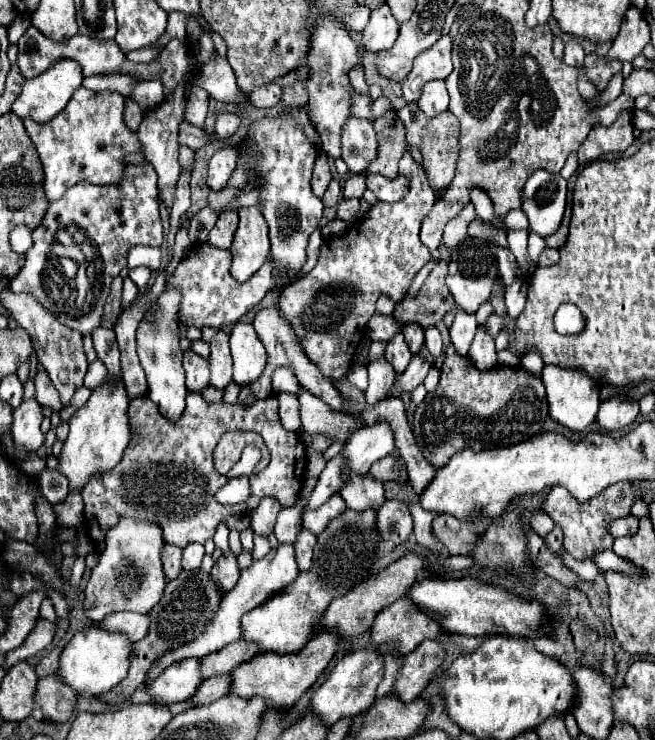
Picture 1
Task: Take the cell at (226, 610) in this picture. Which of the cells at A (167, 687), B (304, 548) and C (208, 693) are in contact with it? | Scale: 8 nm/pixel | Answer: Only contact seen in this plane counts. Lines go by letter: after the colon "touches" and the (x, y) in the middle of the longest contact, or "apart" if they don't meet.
A: touches (169, 666)
B: touches (294, 558)
C: apart

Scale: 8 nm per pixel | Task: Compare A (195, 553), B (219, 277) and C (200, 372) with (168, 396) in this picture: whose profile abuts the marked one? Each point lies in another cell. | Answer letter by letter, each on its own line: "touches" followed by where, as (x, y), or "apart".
A: apart
B: touches (180, 301)
C: touches (184, 372)

